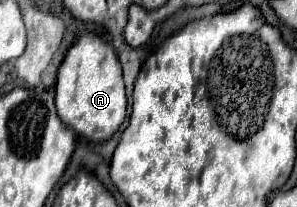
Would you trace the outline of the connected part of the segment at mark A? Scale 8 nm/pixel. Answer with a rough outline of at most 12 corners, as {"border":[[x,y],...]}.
{"border":[[85,33],[57,75],[63,125],[103,143],[127,115],[121,63]]}

